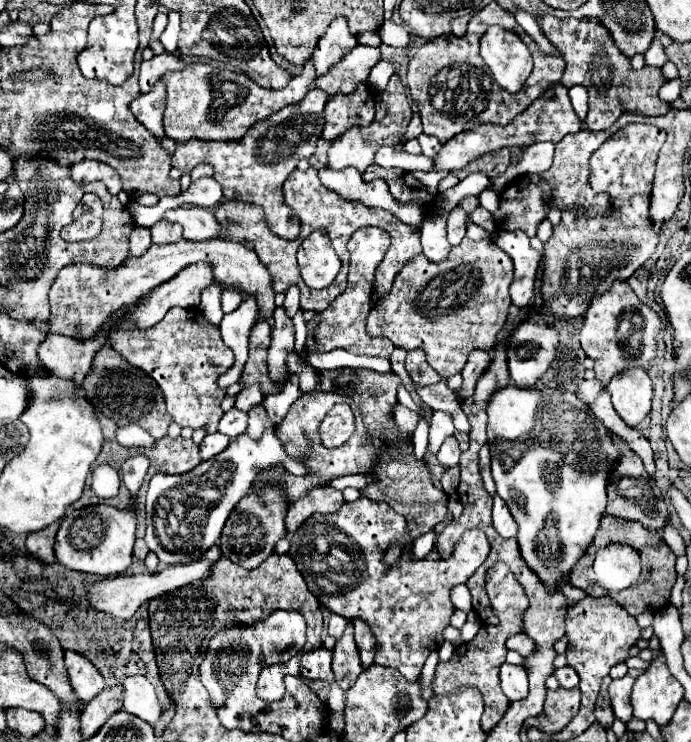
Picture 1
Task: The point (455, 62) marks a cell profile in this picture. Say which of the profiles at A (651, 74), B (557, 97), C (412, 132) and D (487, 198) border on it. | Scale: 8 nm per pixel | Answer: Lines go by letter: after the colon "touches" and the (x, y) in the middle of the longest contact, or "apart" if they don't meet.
A: touches (564, 61)
B: touches (498, 123)
C: touches (420, 121)
D: apart

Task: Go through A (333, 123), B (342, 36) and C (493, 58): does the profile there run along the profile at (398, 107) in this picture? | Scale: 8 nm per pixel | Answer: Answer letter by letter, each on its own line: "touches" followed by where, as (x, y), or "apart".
A: touches (359, 125)
B: apart
C: apart

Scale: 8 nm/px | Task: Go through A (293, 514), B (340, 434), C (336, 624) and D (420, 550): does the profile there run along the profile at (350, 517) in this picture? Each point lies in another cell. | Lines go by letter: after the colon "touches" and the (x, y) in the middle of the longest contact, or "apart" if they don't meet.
A: touches (314, 514)
B: apart
C: touches (340, 615)
D: touches (412, 556)

